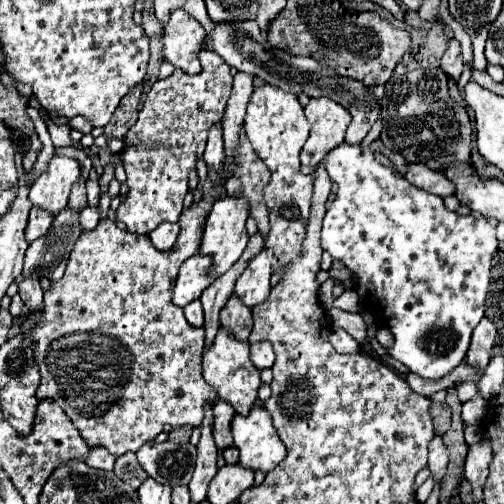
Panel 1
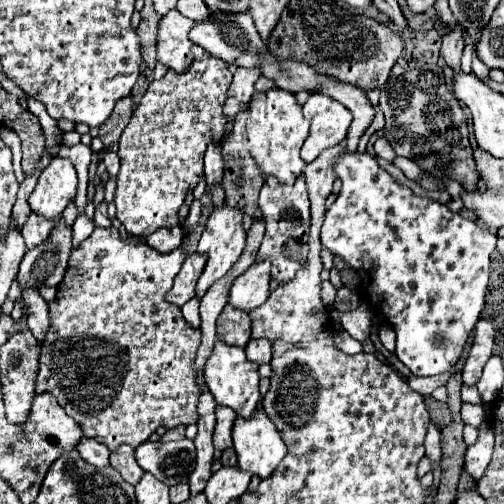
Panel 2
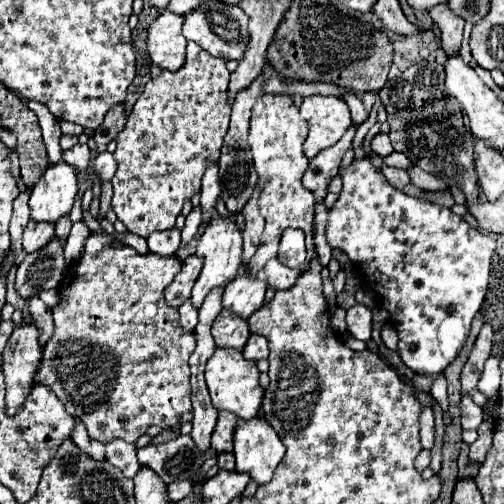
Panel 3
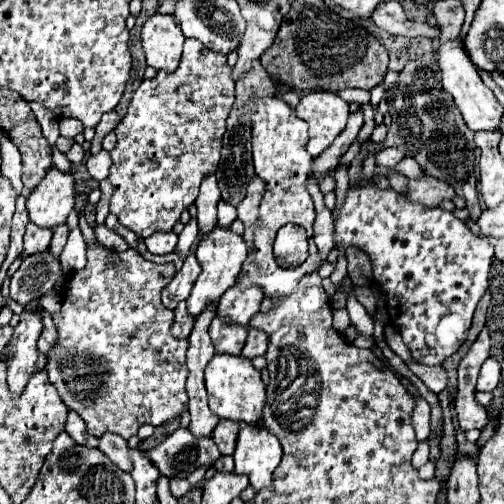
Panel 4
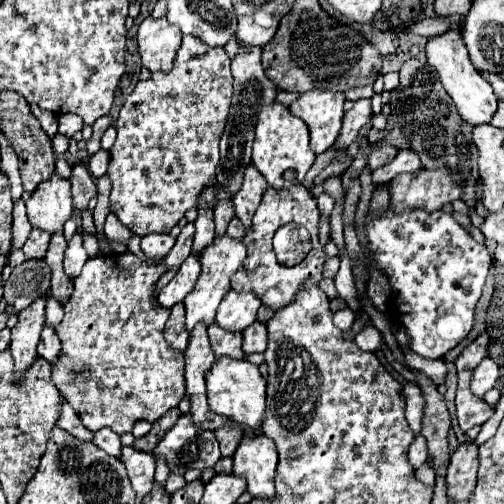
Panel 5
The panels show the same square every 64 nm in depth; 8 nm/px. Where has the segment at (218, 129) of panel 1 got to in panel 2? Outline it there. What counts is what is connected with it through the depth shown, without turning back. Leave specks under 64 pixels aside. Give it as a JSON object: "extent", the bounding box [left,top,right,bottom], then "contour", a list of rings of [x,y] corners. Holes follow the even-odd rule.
{"extent":[204,142,224,188],"contour":[[[210,142],[204,156],[204,174],[206,174],[208,188],[216,186],[222,180],[222,172],[224,172],[224,160],[222,160],[220,142]]]}

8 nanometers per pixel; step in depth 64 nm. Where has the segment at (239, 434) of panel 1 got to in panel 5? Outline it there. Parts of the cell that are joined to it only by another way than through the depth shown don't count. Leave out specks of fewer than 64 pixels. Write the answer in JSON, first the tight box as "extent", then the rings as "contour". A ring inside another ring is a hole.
{"extent":[234,434,278,498],"contour":[[[264,434],[244,436],[234,452],[234,474],[246,478],[248,492],[254,498],[272,496],[276,464],[278,464],[276,444]]]}

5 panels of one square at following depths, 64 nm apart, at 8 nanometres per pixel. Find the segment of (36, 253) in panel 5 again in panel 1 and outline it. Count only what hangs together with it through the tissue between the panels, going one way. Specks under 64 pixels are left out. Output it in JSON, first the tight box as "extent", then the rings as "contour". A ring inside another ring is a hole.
{"extent":[26,208,52,242],"contour":[[[32,208],[30,210],[30,220],[28,220],[28,226],[26,226],[26,238],[28,242],[34,242],[36,238],[44,236],[52,224],[52,214],[50,212],[44,212],[44,208]]]}

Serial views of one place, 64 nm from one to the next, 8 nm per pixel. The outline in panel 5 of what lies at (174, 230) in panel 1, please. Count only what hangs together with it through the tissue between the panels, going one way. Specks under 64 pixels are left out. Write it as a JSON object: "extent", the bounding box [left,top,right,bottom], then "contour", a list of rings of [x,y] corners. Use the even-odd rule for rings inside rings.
{"extent":[142,234,174,258],"contour":[[[148,234],[142,238],[142,252],[150,258],[150,256],[166,256],[172,246],[174,246],[174,238],[170,234]]]}

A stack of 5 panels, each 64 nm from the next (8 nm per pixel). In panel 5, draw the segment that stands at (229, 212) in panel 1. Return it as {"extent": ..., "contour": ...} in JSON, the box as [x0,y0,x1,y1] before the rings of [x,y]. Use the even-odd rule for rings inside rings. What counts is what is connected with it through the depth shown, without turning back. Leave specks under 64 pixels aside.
{"extent":[184,234,246,332],"contour":[[[228,234],[216,236],[210,246],[206,246],[206,248],[200,250],[198,260],[202,264],[202,274],[200,274],[194,290],[184,298],[184,306],[186,306],[186,328],[188,328],[188,332],[192,332],[192,328],[198,322],[204,322],[206,326],[210,326],[214,322],[216,308],[222,302],[222,298],[226,296],[226,292],[230,290],[230,278],[242,266],[244,258],[246,258],[246,246],[242,244],[242,240],[230,238]]]}

